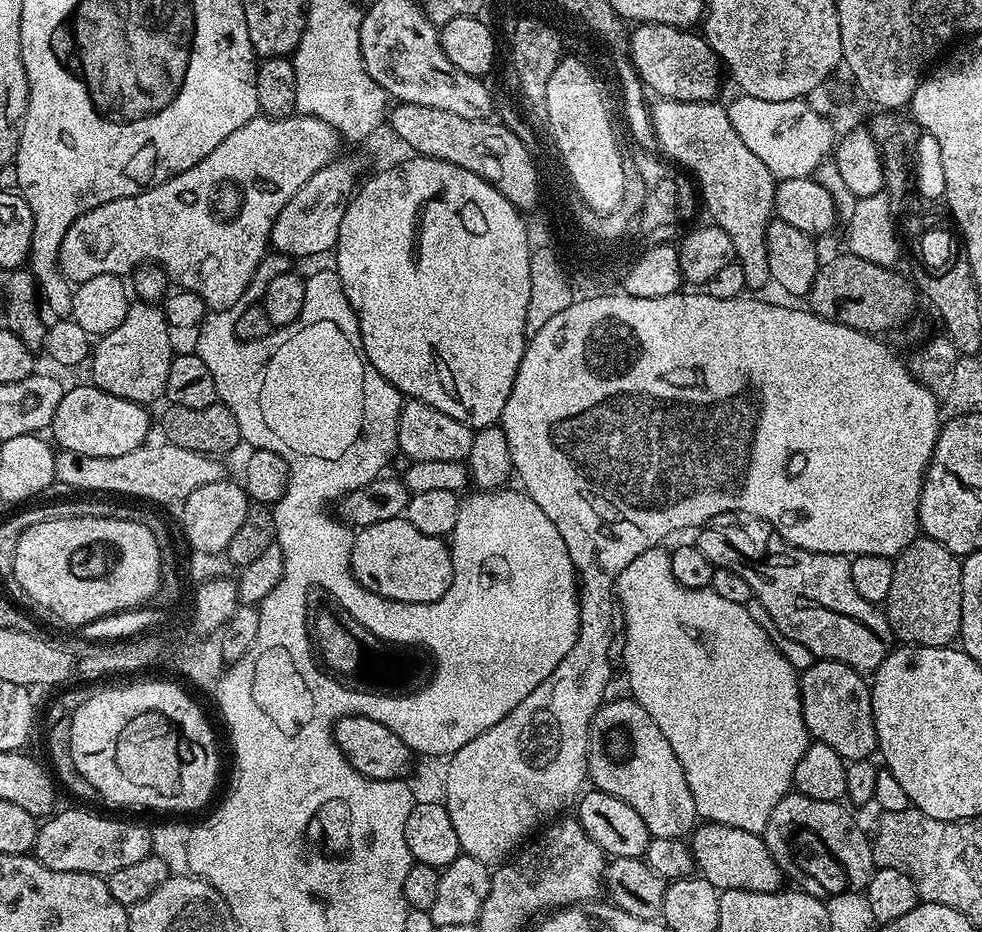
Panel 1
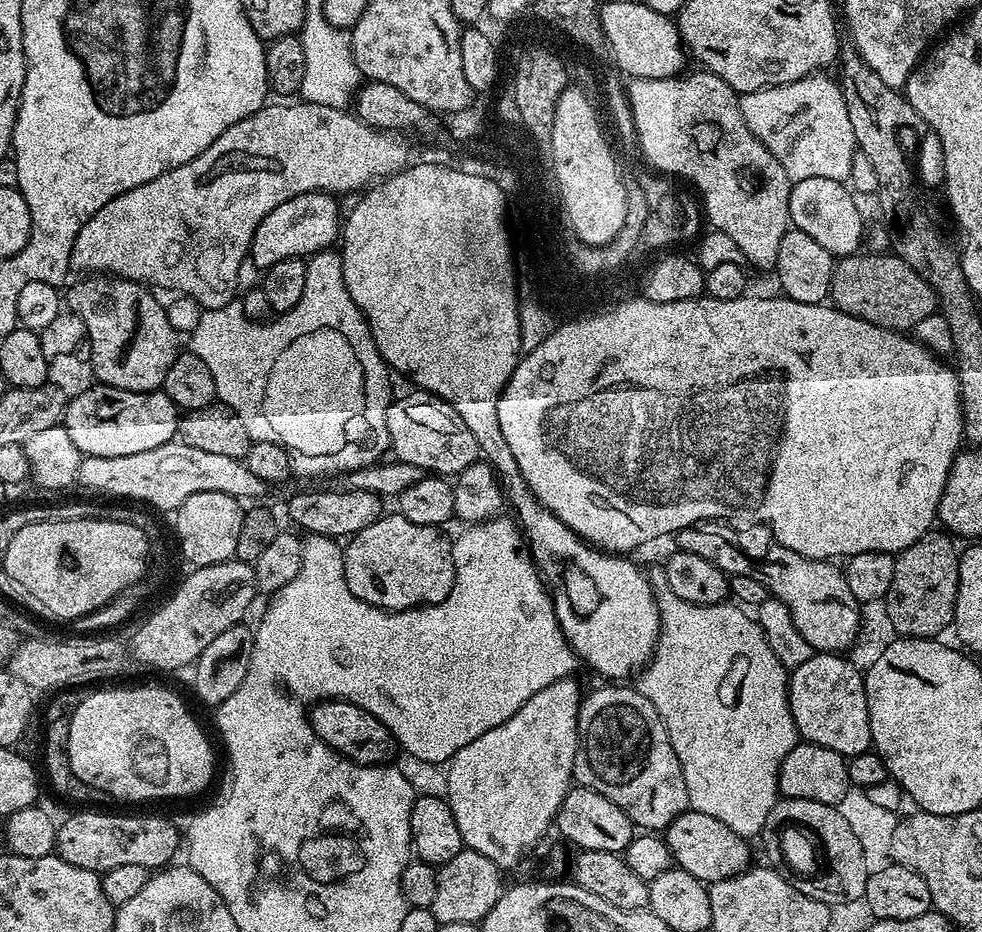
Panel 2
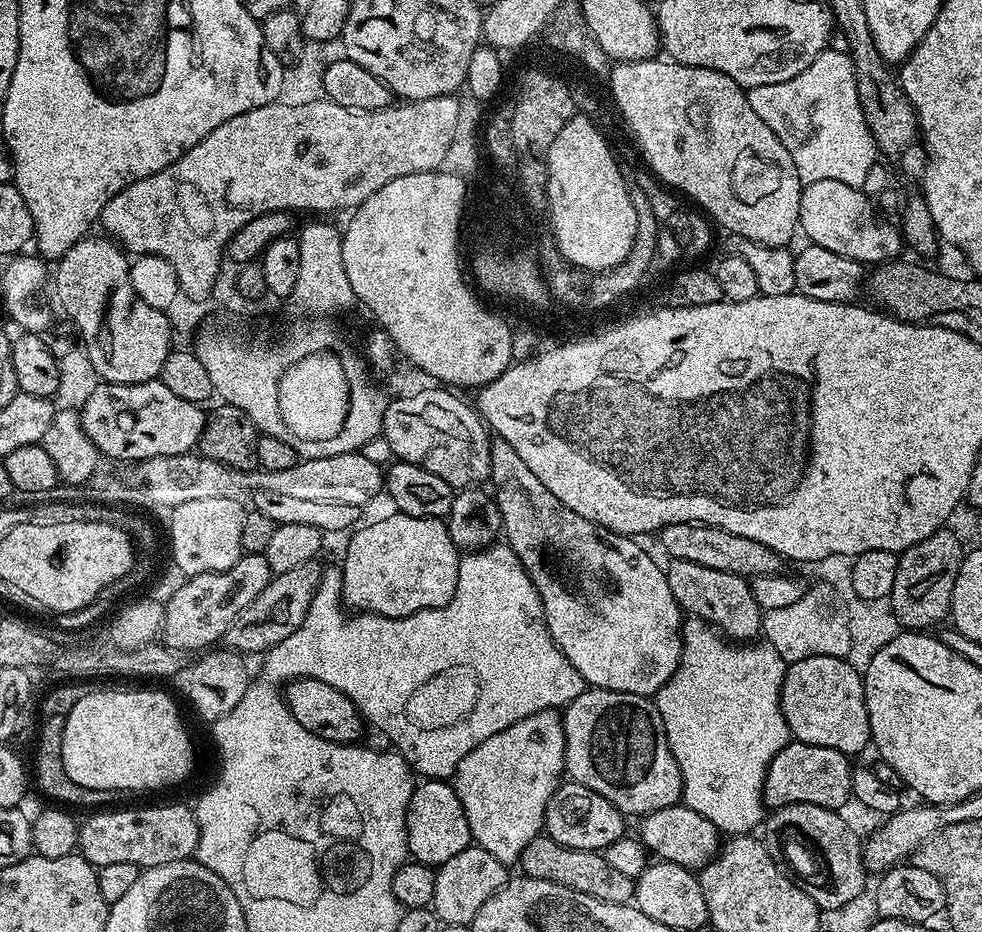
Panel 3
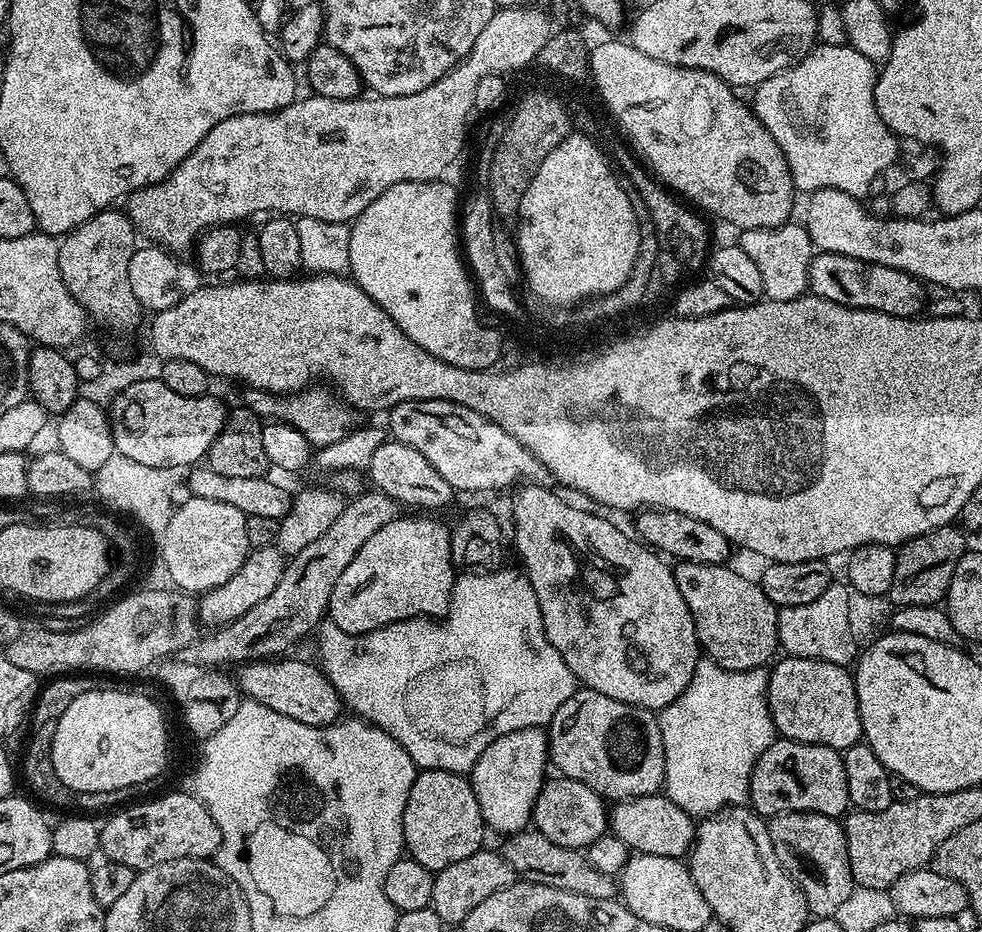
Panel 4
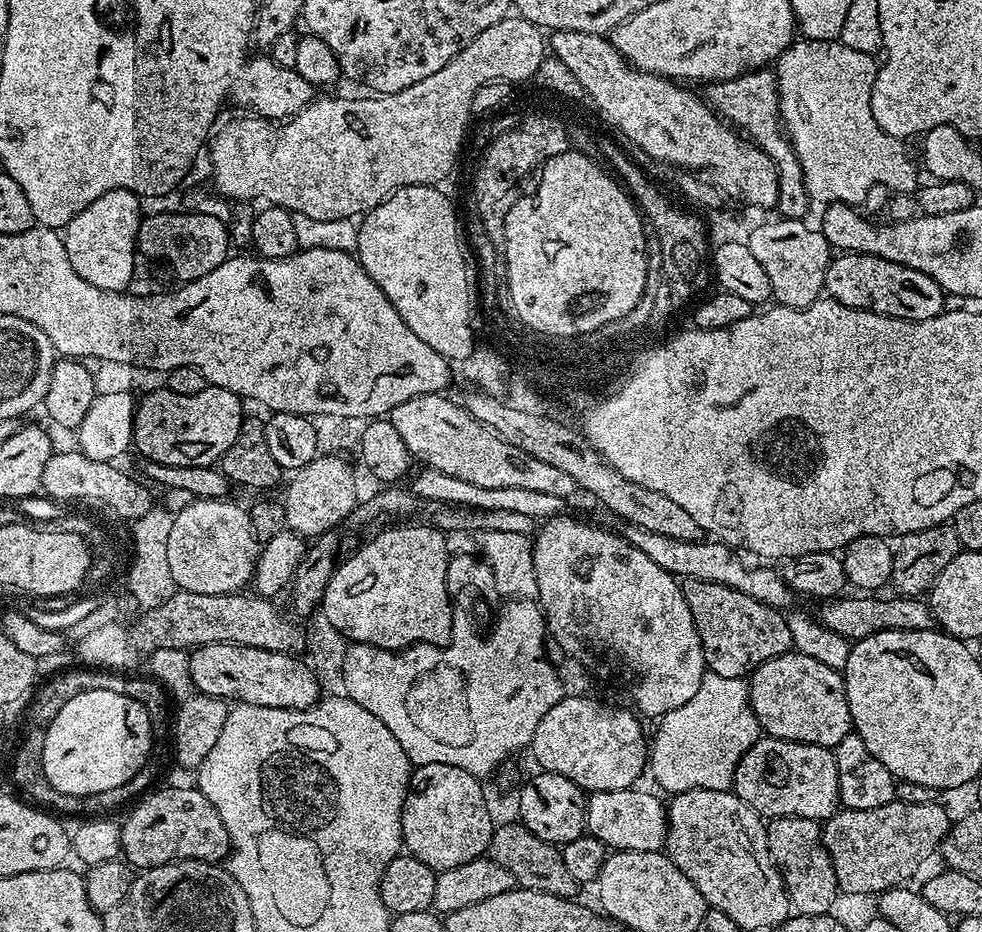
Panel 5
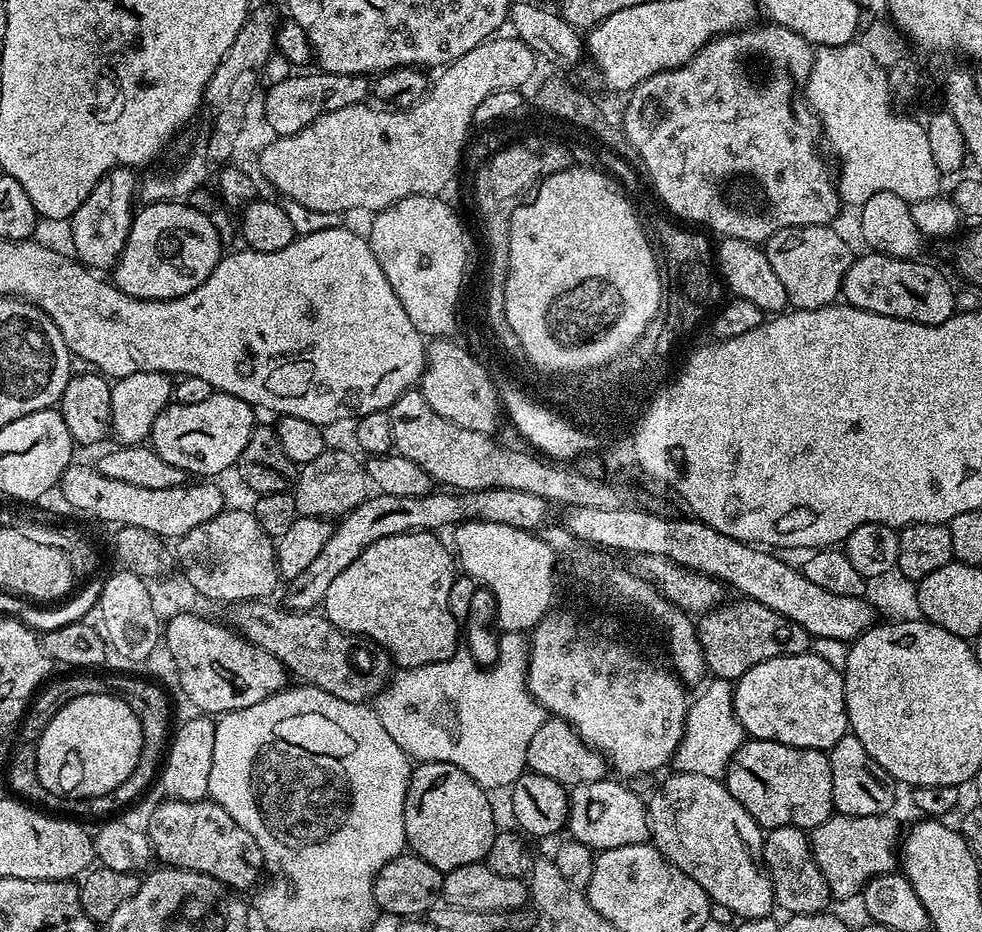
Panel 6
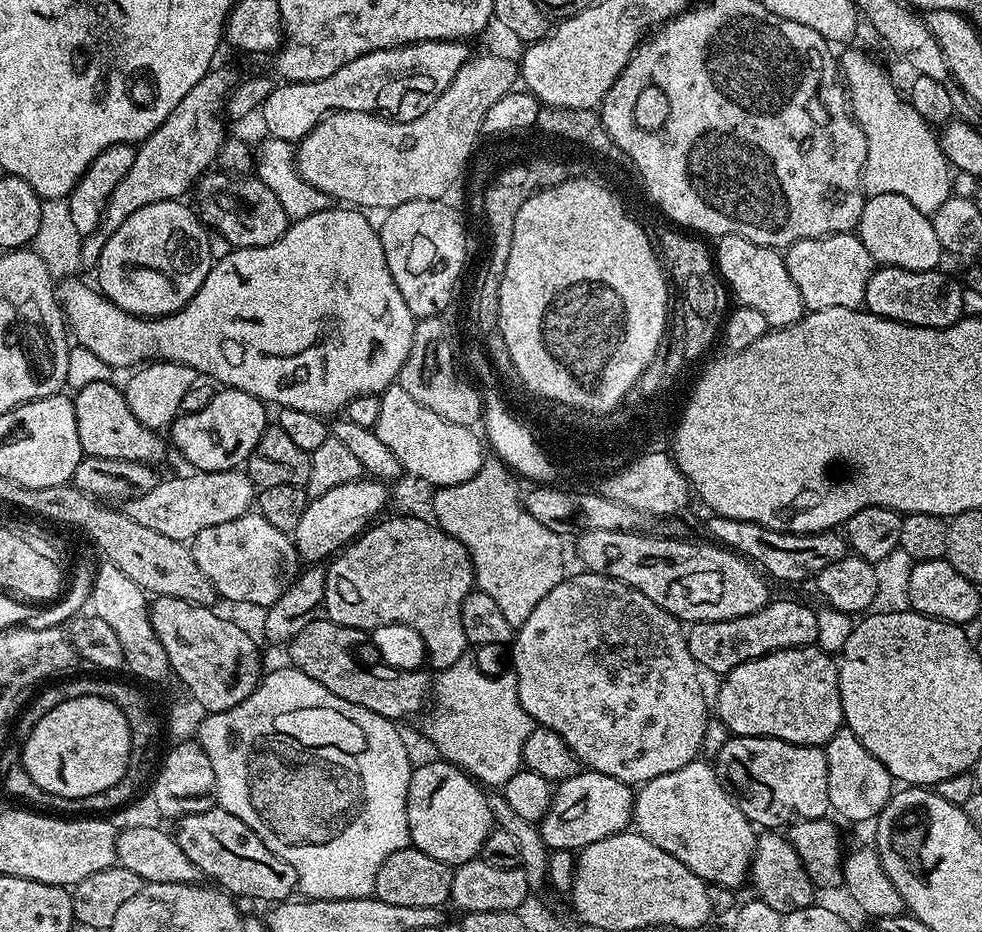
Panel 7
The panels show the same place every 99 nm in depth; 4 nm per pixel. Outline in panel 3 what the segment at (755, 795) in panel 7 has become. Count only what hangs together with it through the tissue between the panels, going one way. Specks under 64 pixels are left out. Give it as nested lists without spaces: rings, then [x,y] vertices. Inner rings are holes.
[[[790,742],[785,748],[778,750],[778,754],[774,754],[766,770],[763,795],[765,805],[769,809],[791,804],[843,809],[843,804],[852,800],[852,769],[849,757],[838,750]]]

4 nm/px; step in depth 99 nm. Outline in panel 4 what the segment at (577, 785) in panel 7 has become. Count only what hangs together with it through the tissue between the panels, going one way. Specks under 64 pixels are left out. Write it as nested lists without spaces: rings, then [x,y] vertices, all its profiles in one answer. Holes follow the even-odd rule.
[[[663,794],[639,796],[613,803],[610,808],[611,835],[622,838],[630,850],[642,856],[661,856],[679,860],[687,857],[696,840],[697,821],[682,806],[674,806]]]

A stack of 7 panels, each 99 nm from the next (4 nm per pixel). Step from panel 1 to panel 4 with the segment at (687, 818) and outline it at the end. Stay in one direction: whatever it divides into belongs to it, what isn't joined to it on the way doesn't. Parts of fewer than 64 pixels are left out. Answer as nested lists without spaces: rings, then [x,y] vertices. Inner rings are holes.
[[[580,686],[558,708],[546,731],[551,767],[557,768],[561,777],[590,786],[605,801],[633,800],[661,791],[664,751],[660,721],[653,709],[630,706]]]

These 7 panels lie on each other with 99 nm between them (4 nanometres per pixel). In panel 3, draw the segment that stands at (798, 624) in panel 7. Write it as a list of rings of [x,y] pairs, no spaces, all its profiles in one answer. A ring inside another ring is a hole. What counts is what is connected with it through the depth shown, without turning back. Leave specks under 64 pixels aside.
[[[673,559],[669,562],[667,574],[670,590],[688,616],[696,616],[699,620],[705,620],[717,632],[733,642],[752,642],[761,635],[762,609],[754,600],[751,583],[745,577],[726,570],[714,570],[710,566],[698,566],[698,562]]]

